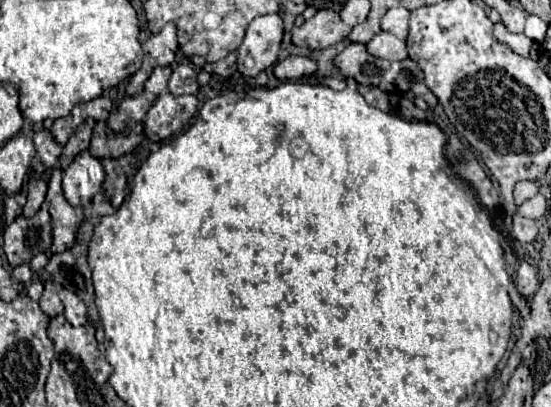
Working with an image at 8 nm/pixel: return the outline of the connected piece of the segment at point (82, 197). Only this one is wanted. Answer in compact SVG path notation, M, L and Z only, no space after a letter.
M89 151L79 153L63 173L63 193L73 207L89 205L103 185L103 165Z

